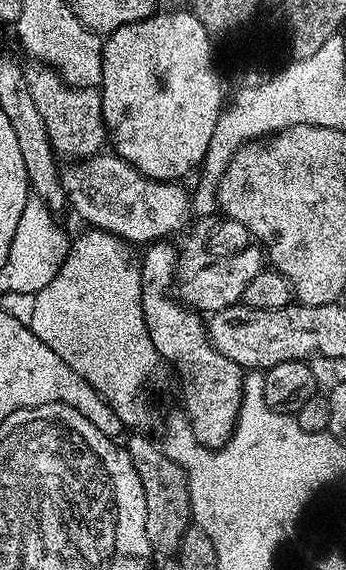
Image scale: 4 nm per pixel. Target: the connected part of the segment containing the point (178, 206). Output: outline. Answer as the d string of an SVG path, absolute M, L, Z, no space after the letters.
M99 154L88 160L70 162L61 169L62 185L66 191L67 205L82 220L87 220L90 228L99 228L118 236L127 245L142 244L149 246L155 242L165 241L173 232L178 232L182 227L185 229L192 220L192 196L189 191L185 192L178 182L168 180L153 180L140 170L136 170L126 160L121 160L116 154Z

